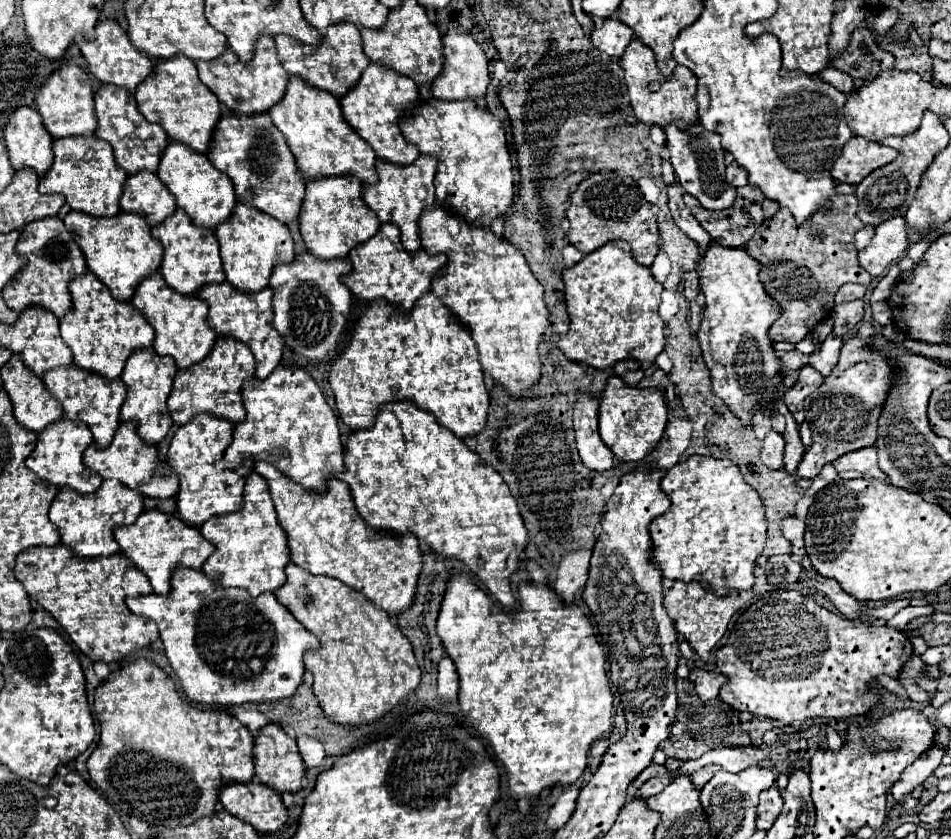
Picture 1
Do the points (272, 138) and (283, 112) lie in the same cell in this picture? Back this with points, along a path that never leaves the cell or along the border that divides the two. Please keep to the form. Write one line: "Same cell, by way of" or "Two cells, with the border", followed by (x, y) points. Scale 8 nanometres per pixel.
Two cells, with the border (269, 112), (275, 127), (285, 136), (288, 146), (295, 156), (297, 167), (307, 181)

